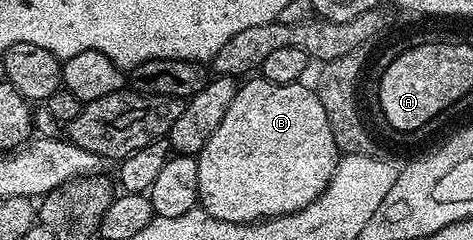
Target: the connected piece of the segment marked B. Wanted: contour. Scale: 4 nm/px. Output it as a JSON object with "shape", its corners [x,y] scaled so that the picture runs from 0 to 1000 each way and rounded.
{"shape":[[[552,317],[522,338],[507,354],[501,400],[493,400],[493,433],[484,433],[484,467],[476,467],[476,500],[459,517],[459,550],[442,567],[442,600],[433,600],[416,650],[419,854],[442,900],[478,925],[554,925],[662,850],[662,833],[687,800],[708,683],[721,654],[721,629],[704,583],[696,483],[687,483],[687,450],[660,363],[655,375],[641,358],[638,338],[588,358]]]}

